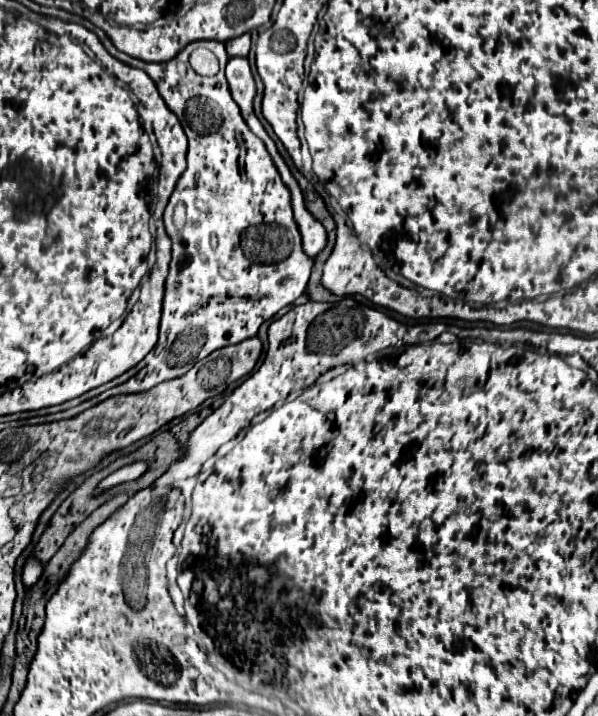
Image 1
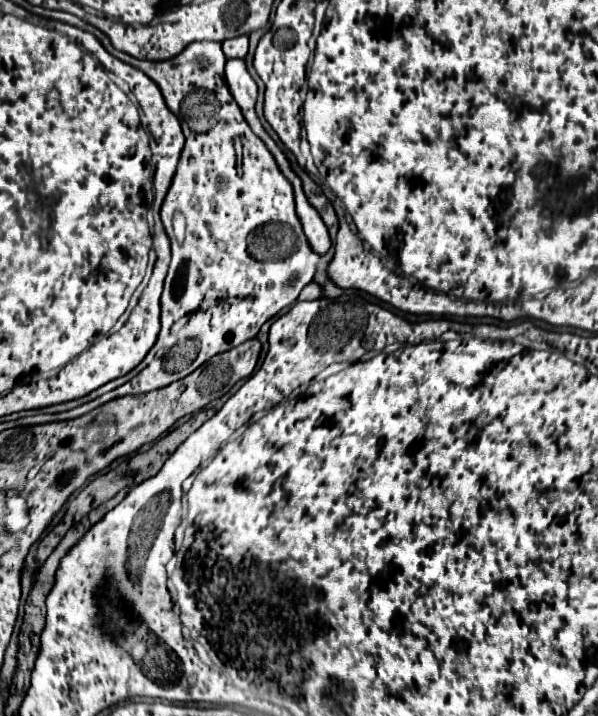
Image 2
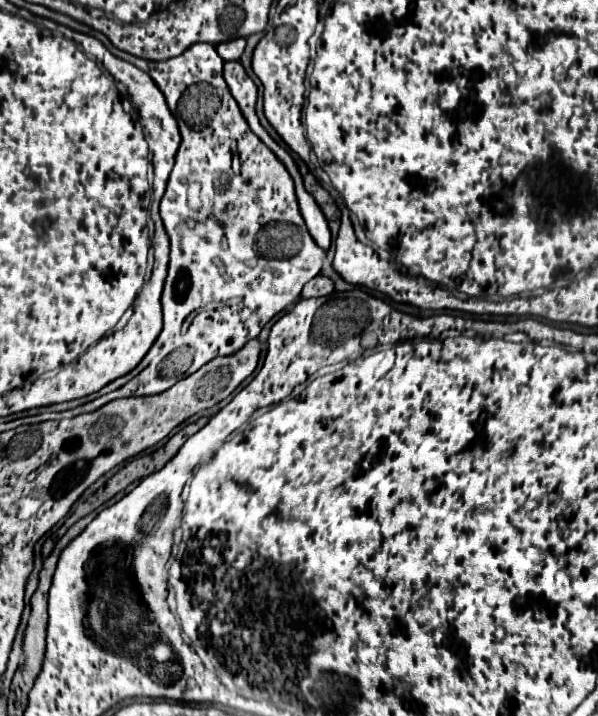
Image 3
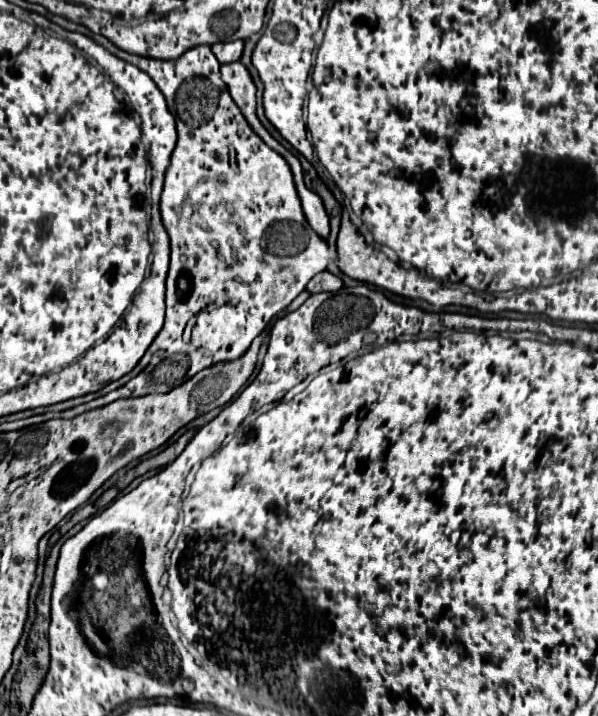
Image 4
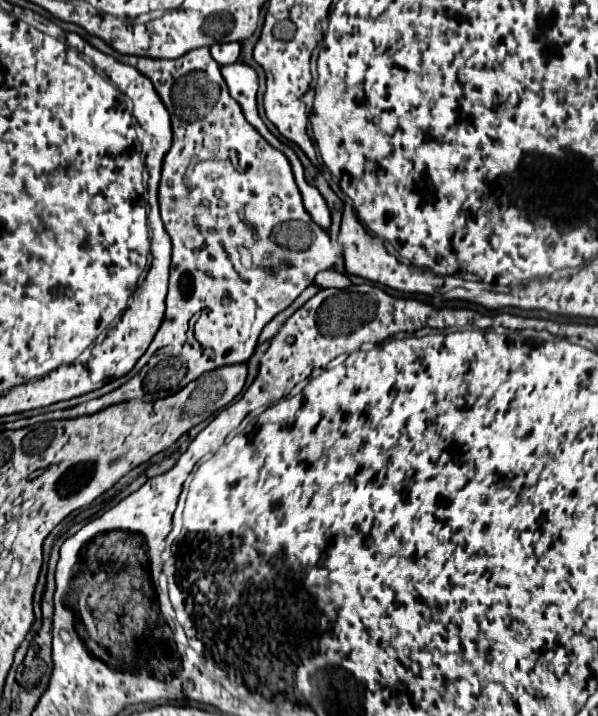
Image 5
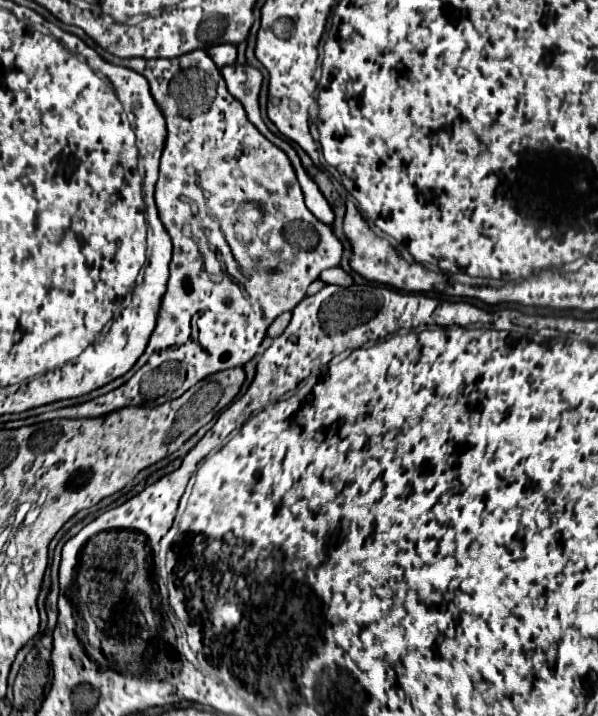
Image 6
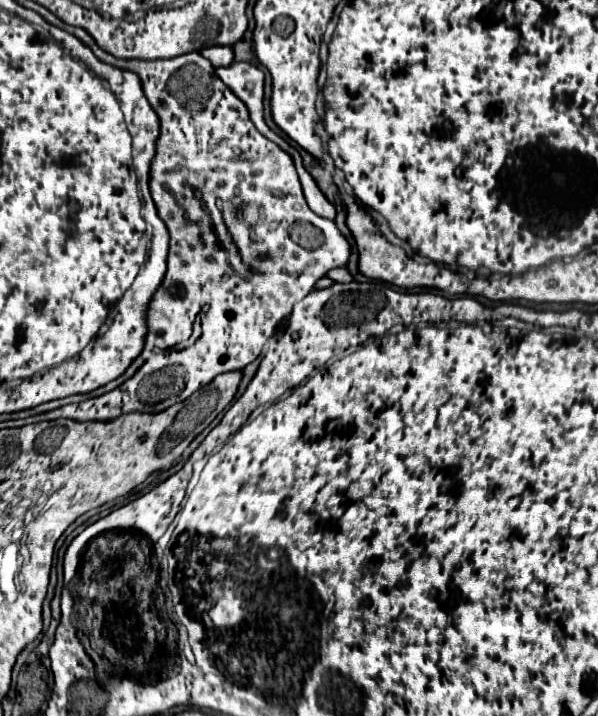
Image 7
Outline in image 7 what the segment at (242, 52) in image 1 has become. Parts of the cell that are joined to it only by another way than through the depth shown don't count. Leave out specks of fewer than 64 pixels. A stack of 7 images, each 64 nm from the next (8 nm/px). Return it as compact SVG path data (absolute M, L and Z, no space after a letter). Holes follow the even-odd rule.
M210 46L210 48L200 50L200 54L204 58L208 58L214 68L230 66L234 62L234 50L232 50L232 46Z

